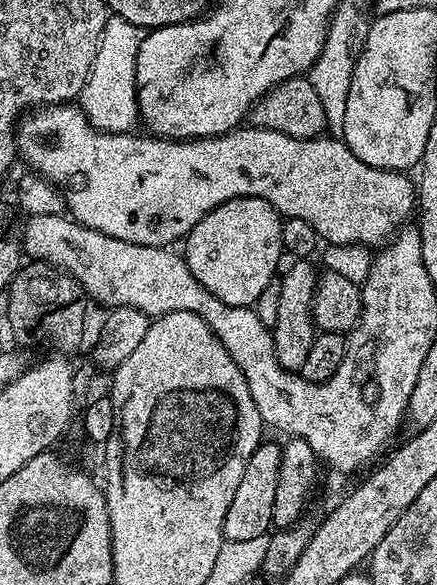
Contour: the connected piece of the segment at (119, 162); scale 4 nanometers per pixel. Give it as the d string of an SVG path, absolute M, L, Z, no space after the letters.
M69 101L66 103L50 103L43 107L37 107L29 110L17 122L16 125L16 149L21 160L25 159L29 163L31 170L39 175L41 179L48 180L53 187L57 188L64 197L66 211L75 222L82 227L89 227L98 233L106 233L110 237L118 237L118 241L126 241L134 245L142 245L143 247L168 247L172 242L183 240L194 229L194 225L198 225L198 221L202 221L202 217L206 217L206 213L210 213L218 205L222 205L231 199L238 197L262 197L262 201L266 201L280 214L284 219L301 219L306 221L306 225L310 225L316 230L317 236L321 240L327 241L329 244L338 246L350 246L352 244L360 244L369 249L379 248L381 245L388 242L401 227L409 222L408 219L413 218L414 208L418 203L418 191L407 178L407 174L398 171L384 171L380 167L371 167L366 165L366 161L358 161L358 157L354 157L354 153L349 147L339 138L317 137L315 139L299 139L298 137L290 137L286 133L278 133L270 129L262 129L261 127L253 127L251 125L241 125L234 131L228 131L224 135L212 135L209 139L162 139L151 133L143 133L144 135L136 135L137 133L125 133L123 135L109 135L106 131L97 131L88 118L85 117L83 109L75 102Z

